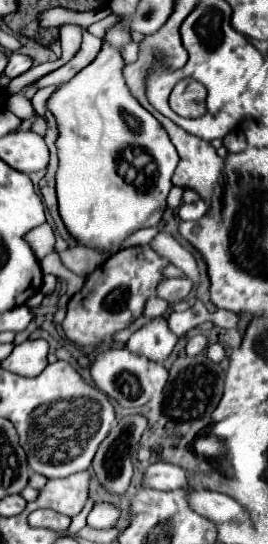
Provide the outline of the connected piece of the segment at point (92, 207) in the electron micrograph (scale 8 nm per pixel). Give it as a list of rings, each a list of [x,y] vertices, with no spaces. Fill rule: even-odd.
[[[122,17],[120,23],[106,29],[96,59],[64,83],[46,103],[58,119],[58,213],[78,245],[102,251],[106,257],[116,255],[132,233],[162,221],[166,195],[172,187],[170,177],[178,163],[176,149],[162,125],[136,103],[124,83],[124,59],[120,49],[132,41],[130,31],[130,17]],[[70,121],[74,121],[74,135],[64,135],[64,125]],[[122,147],[140,147],[152,157],[154,165],[142,169],[144,177],[140,181],[128,183],[118,175],[116,161]]]

